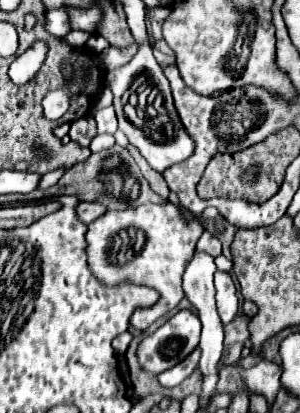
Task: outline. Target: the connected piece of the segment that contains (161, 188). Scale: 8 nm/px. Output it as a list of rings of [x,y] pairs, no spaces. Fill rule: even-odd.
[[[128,146],[128,152],[132,154],[132,158],[136,160],[136,164],[138,164],[138,168],[142,170],[142,174],[144,174],[144,178],[148,180],[148,184],[150,184],[150,188],[156,192],[156,194],[160,194],[164,200],[168,198],[168,194],[170,194],[170,190],[168,190],[168,186],[166,186],[166,180],[160,176],[160,174],[156,174],[150,166],[148,166],[148,162],[140,156],[140,152],[134,148],[134,146]]]

